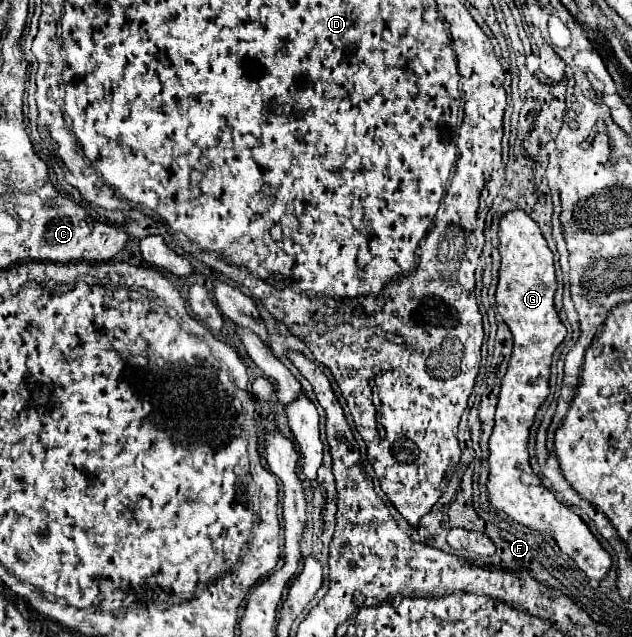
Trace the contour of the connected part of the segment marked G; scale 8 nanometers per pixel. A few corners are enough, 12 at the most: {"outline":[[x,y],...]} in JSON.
{"outline":[[498,223],[496,305],[514,337],[489,440],[488,503],[550,533],[590,579],[612,561],[540,491],[528,438],[566,337],[552,251]]}

